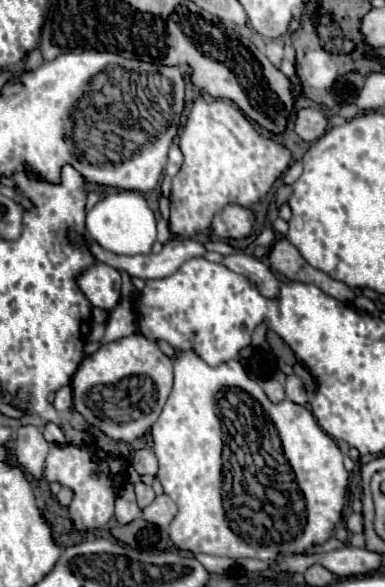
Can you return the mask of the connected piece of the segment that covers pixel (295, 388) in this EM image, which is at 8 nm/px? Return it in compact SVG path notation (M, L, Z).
M287 376L285 394L287 394L287 400L291 400L295 404L305 404L307 402L307 392L303 388L301 378L297 378L297 376Z

